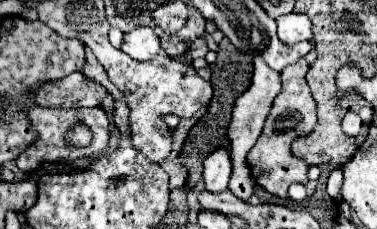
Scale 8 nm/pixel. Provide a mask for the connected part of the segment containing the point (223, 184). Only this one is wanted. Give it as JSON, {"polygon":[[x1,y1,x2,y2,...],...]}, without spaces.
{"polygon":[[218,148,210,152,204,160,204,188,210,192,228,190,232,164,228,148]]}

